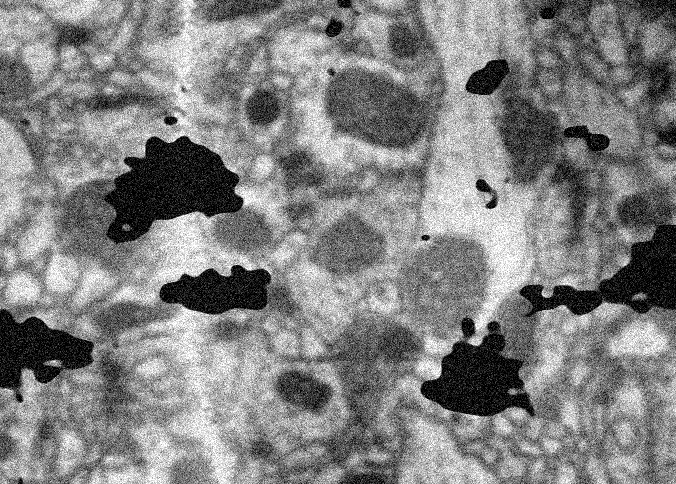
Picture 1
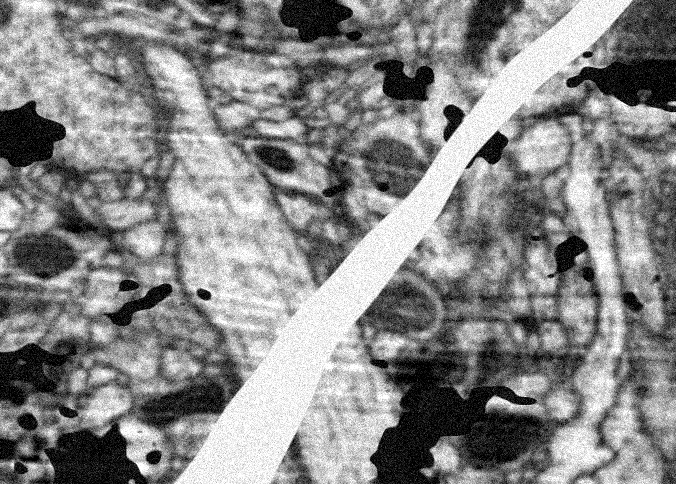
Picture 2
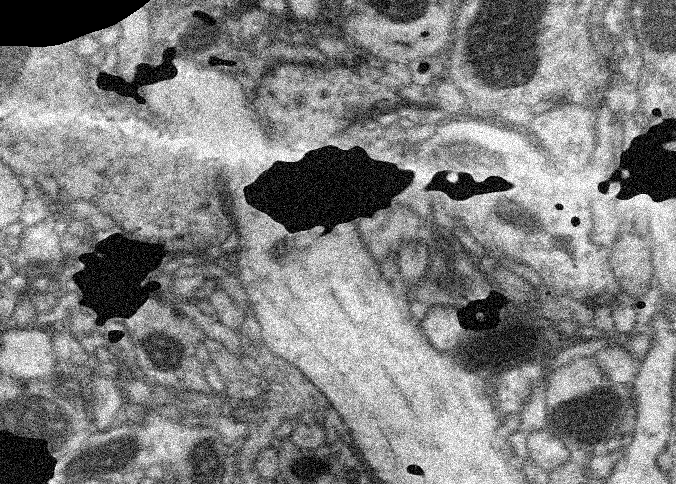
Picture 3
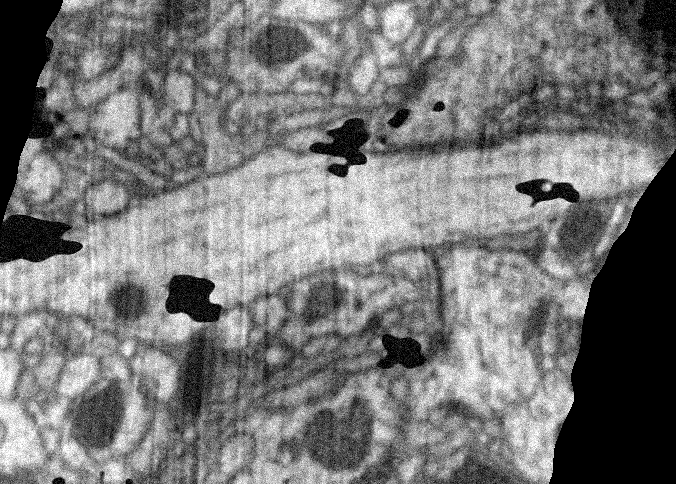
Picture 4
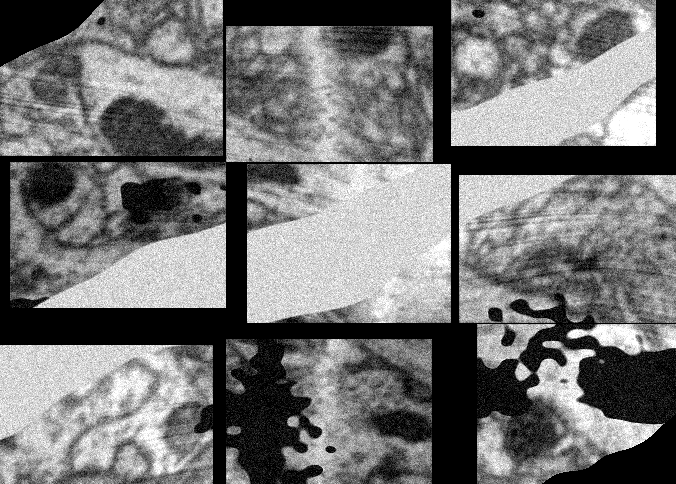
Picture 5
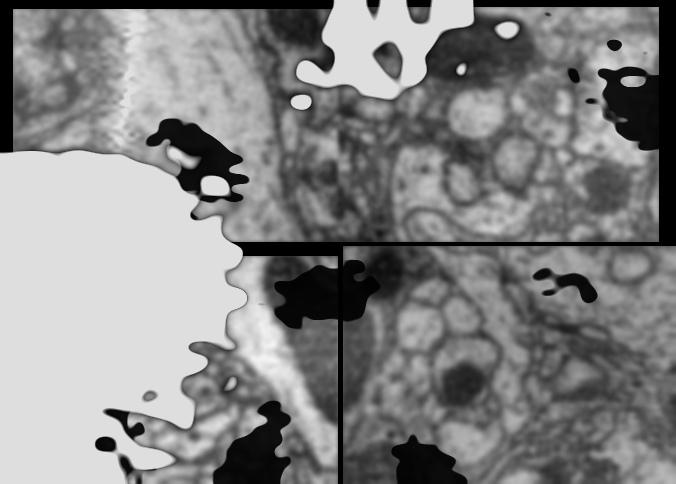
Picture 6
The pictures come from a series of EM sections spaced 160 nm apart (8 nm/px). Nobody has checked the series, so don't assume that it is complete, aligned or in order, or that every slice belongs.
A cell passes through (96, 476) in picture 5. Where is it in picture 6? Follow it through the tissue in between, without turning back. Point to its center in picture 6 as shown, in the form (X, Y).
(514, 161)

